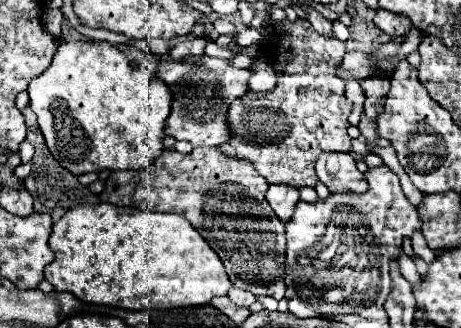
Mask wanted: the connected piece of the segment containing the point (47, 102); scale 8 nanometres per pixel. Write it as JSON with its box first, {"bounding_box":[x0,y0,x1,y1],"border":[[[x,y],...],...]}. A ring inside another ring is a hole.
{"bounding_box":[31,41,171,175],"border":[[[67,41],[61,43],[53,63],[43,75],[31,79],[31,109],[39,119],[39,129],[51,155],[73,175],[103,169],[141,169],[151,165],[163,151],[165,119],[171,111],[169,87],[155,75],[161,55],[145,53],[131,45],[111,45],[107,41]]]}

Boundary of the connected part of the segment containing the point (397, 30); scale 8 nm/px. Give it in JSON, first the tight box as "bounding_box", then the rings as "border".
{"bounding_box":[373,9,411,35],"border":[[[377,9],[377,15],[375,15],[373,21],[387,35],[407,35],[409,29],[411,29],[411,19],[405,17],[405,15],[397,15],[393,11]]]}

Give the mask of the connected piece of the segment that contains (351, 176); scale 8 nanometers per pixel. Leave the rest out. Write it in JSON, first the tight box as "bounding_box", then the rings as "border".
{"bounding_box":[317,153,369,193],"border":[[[325,153],[317,159],[317,177],[333,193],[365,193],[369,189],[365,175],[355,167],[351,153]]]}

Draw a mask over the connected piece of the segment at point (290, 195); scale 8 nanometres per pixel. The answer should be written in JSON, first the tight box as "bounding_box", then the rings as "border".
{"bounding_box":[267,185,299,223],"border":[[[269,185],[267,201],[273,207],[275,215],[287,223],[289,215],[293,215],[293,207],[299,203],[299,191],[287,185]]]}

